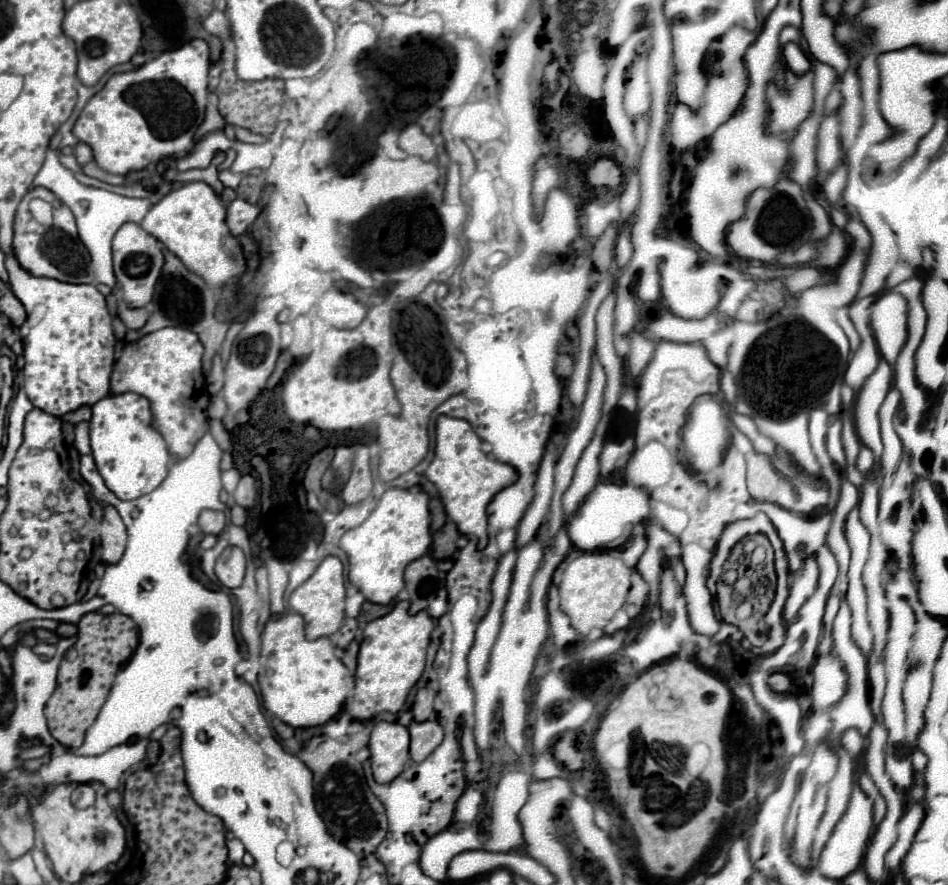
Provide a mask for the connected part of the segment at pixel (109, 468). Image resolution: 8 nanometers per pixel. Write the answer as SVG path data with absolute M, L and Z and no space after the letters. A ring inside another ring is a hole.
M133 392L107 394L91 410L89 440L93 460L105 480L105 486L121 500L135 500L161 486L169 472L171 454L163 436L153 426L149 400Z

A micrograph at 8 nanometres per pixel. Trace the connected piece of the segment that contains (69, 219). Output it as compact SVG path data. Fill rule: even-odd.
M33 188L23 196L23 200L21 200L19 208L17 208L13 232L15 232L15 236L13 236L13 254L17 256L17 262L21 264L21 268L25 268L29 274L55 278L55 280L61 280L61 282L75 282L75 284L95 282L91 256L89 256L87 248L81 244L81 240L77 236L77 226L75 226L73 214L49 190ZM31 198L47 198L47 200L51 200L55 204L55 208L53 208L53 224L49 228L37 224L31 218L29 208L27 208Z

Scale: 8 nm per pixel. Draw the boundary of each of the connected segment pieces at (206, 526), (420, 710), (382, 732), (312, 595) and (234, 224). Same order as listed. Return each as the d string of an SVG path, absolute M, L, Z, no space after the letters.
M203 510L199 514L197 524L205 534L219 534L223 530L223 526L225 526L225 514L217 512L217 510Z
M419 690L417 696L415 696L415 704L413 704L413 714L415 714L415 720L417 722L425 722L429 718L433 718L435 714L435 708L433 708L433 700L435 700L435 694L431 690Z
M379 722L371 732L371 768L379 784L397 778L409 760L409 732L397 722Z
M327 556L313 572L313 576L289 596L289 606L305 618L305 634L309 640L335 634L345 620L345 578L341 560L337 556Z
M237 198L233 200L229 206L227 206L227 224L229 224L229 230L233 232L233 236L241 236L247 226L259 216L259 208L251 206L249 202Z

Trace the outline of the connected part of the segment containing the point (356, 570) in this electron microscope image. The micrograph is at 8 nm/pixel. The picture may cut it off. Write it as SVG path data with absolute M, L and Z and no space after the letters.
M389 488L373 514L357 528L347 530L339 546L349 556L349 582L363 592L369 602L389 604L403 588L403 572L409 562L429 552L429 504L427 494L421 490L399 490Z

